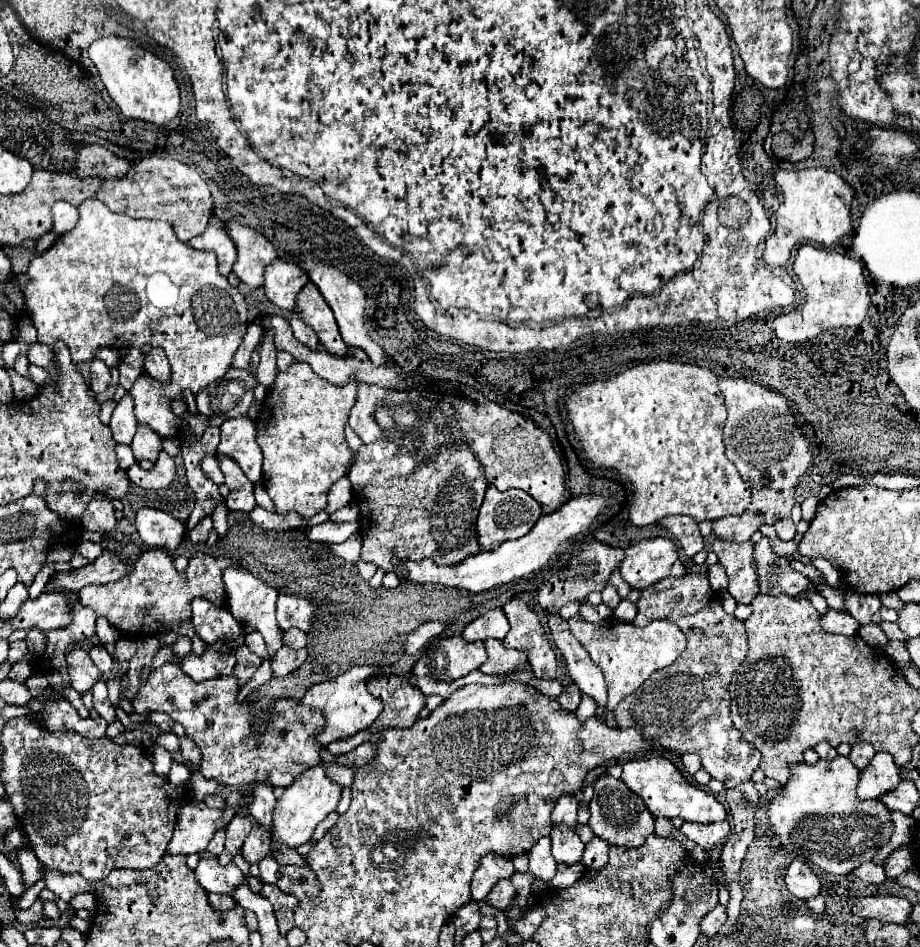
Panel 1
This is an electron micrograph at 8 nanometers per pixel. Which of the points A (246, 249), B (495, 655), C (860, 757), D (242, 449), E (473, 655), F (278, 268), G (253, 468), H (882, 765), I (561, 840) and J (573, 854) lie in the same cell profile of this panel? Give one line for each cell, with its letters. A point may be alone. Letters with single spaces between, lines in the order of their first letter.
A
B
C
D G
E
F
H
I J

